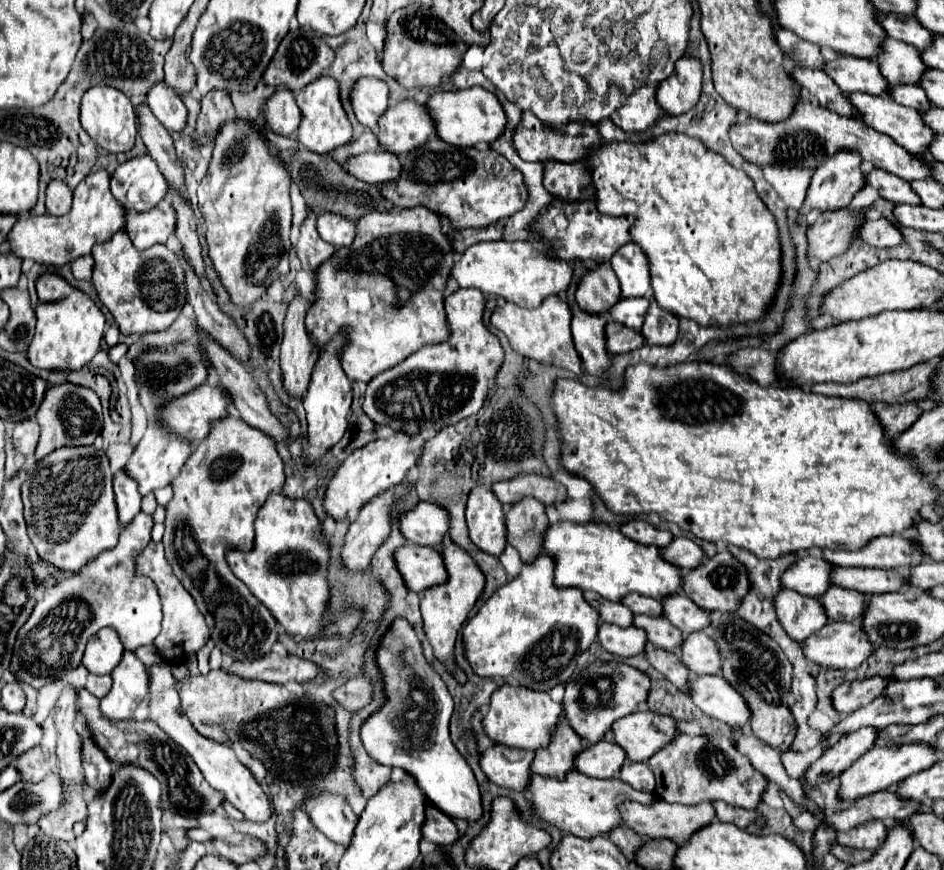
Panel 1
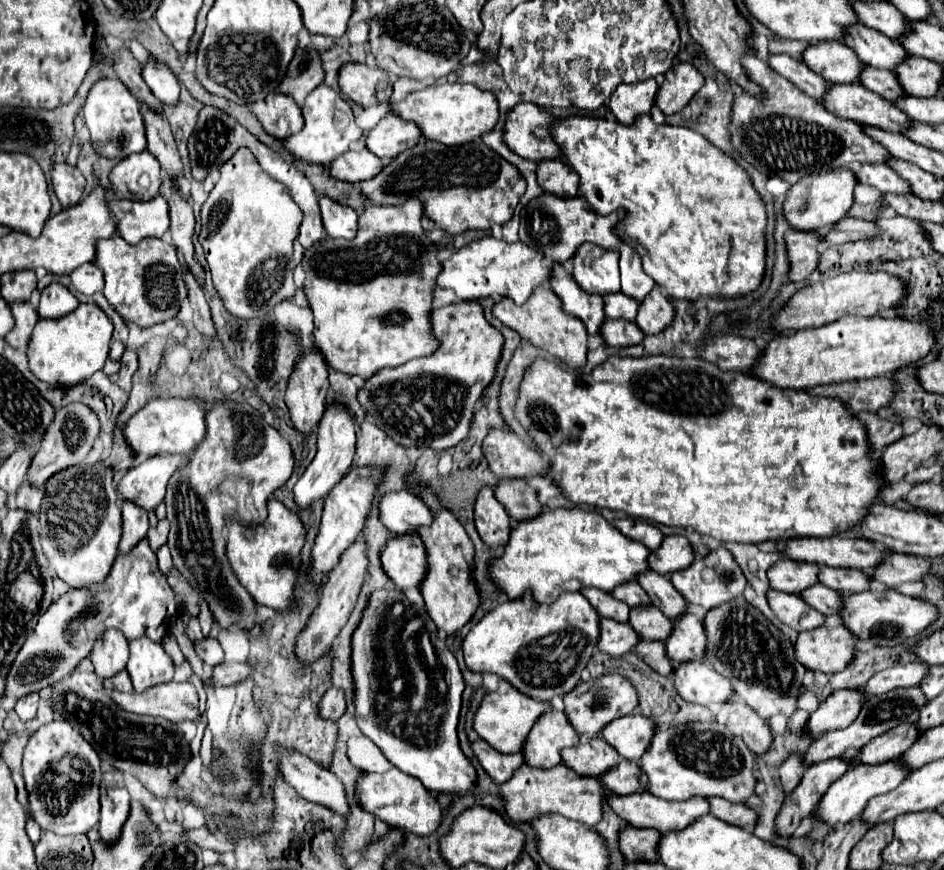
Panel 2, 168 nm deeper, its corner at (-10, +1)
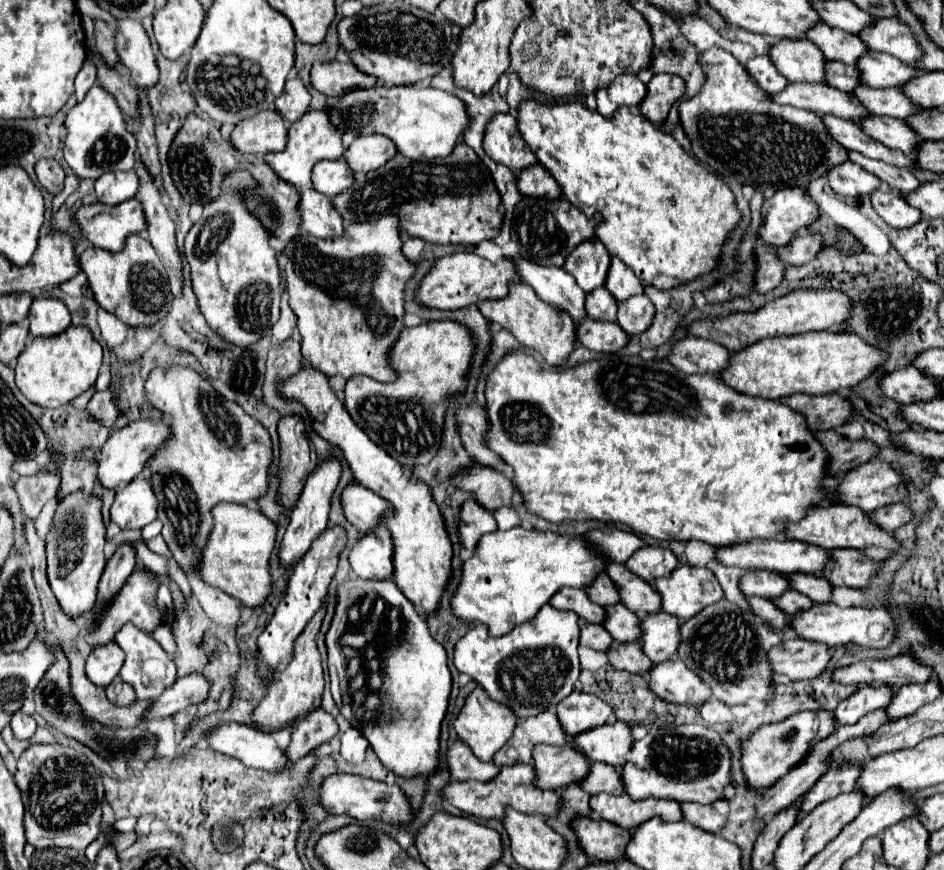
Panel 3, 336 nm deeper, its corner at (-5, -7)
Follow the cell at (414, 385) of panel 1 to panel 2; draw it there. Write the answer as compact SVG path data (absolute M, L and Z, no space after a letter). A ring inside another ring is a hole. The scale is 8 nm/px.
M472 300L432 310L430 320L432 320L432 336L440 342L438 350L428 358L410 360L398 368L378 370L358 390L358 402L362 404L366 414L374 418L376 426L382 428L400 446L432 448L442 452L444 448L452 448L454 444L464 440L464 436L468 434L472 420L470 416L474 416L474 402L480 398L484 388L494 378L504 338L494 326L486 322L482 306Z

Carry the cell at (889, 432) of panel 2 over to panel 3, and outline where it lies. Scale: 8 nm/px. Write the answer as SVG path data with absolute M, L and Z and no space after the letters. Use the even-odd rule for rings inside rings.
M825 430L825 432L815 432L817 440L825 444L829 456L831 456L831 466L829 466L829 476L839 476L843 472L849 472L855 466L861 466L869 462L871 458L877 456L877 444L871 440L851 440L837 430Z

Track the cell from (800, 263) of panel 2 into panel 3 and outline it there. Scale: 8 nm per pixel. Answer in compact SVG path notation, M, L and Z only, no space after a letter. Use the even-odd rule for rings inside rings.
M757 242L755 244L755 252L757 252L757 260L759 260L759 270L757 270L757 284L755 284L755 292L757 294L765 294L771 292L773 288L777 288L785 276L785 262L779 260L777 248L765 242Z

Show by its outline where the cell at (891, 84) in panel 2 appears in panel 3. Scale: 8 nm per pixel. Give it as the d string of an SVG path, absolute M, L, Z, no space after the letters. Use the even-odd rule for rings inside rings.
M829 62L825 72L829 72L829 86L839 88L839 90L849 92L849 94L853 94L855 88L859 88L863 84L861 72L857 66L845 66L845 64L837 64L837 62Z

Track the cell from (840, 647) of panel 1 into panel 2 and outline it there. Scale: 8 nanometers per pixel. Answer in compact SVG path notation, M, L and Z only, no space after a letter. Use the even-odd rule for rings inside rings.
M844 626L800 632L794 658L812 672L842 672L854 658L854 636Z

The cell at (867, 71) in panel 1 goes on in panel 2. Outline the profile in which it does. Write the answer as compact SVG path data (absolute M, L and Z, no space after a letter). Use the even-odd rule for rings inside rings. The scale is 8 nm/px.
M824 40L822 44L810 44L802 52L802 62L832 84L858 82L864 64L858 56L838 40Z

